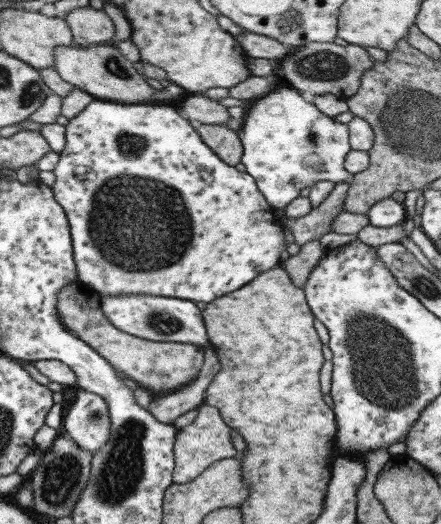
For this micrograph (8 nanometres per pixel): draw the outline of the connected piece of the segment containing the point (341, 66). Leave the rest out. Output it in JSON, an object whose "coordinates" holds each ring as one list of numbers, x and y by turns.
{"coordinates":[[309,42,291,49,288,55,278,60,276,73,282,81,298,92,313,95,333,94,336,98,345,100,357,91,362,73,372,66,372,62,365,49,358,45]]}

